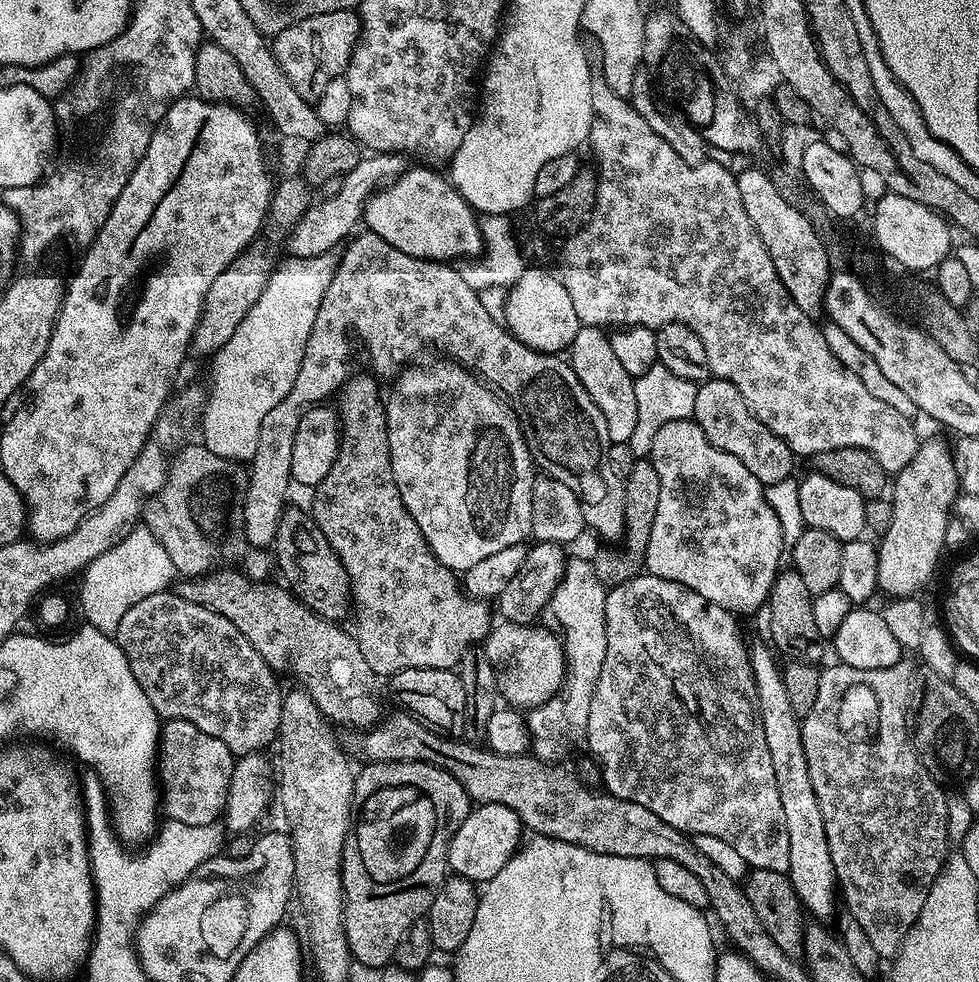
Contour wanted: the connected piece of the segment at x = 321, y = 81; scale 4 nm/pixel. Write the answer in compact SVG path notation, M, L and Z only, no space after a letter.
M337 10L333 13L311 13L304 18L293 24L292 21L285 23L270 47L290 86L304 100L314 102L322 98L322 90L326 90L328 83L347 73L352 51L360 39L360 17L355 11Z

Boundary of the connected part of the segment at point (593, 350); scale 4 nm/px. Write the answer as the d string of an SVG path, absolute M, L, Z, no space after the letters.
M581 326L572 333L566 348L574 374L578 374L578 382L590 394L594 406L602 410L602 418L606 418L606 430L612 444L627 444L637 425L637 401L634 398L635 379L626 372L626 366L618 362L618 354L614 354L609 333L595 326Z

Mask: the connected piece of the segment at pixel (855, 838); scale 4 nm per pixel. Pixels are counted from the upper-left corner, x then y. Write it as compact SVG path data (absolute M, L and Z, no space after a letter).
M832 662L828 669L825 667L821 671L818 695L814 697L814 706L810 710L810 714L806 714L800 722L802 750L806 756L806 770L809 771L810 786L814 788L814 794L818 800L818 810L822 812L822 822L826 830L826 846L830 846L830 858L834 862L836 882L839 895L842 897L843 907L858 920L880 958L886 958L886 956L892 958L899 952L902 942L908 931L914 926L918 914L922 914L922 902L926 902L926 894L930 890L930 886L944 871L944 861L947 860L950 851L950 845L948 845L950 837L946 826L948 796L940 789L943 788L941 781L933 778L925 770L924 764L917 758L910 743L910 697L913 679L914 668L911 668L907 662L886 666L878 670L858 670L854 666Z

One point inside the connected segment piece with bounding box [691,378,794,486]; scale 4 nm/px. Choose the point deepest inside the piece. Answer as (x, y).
(721, 413)

